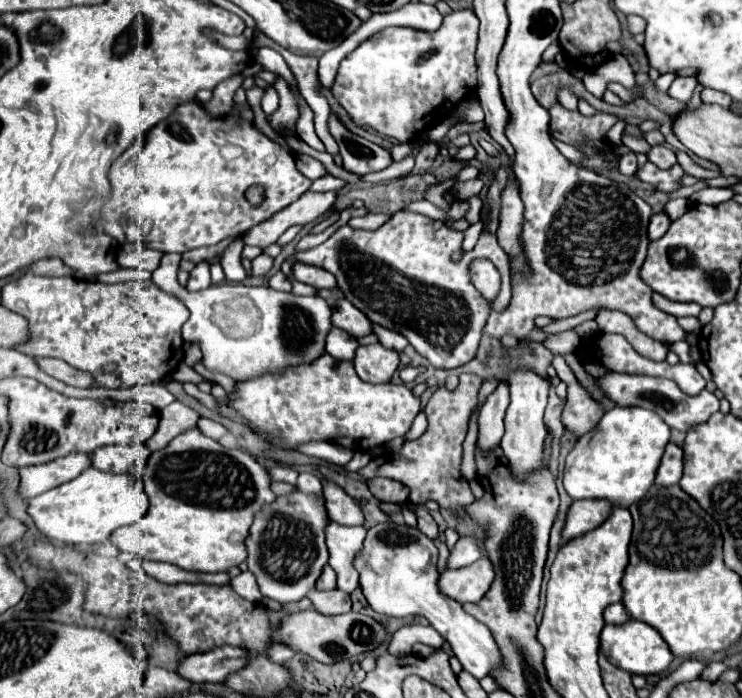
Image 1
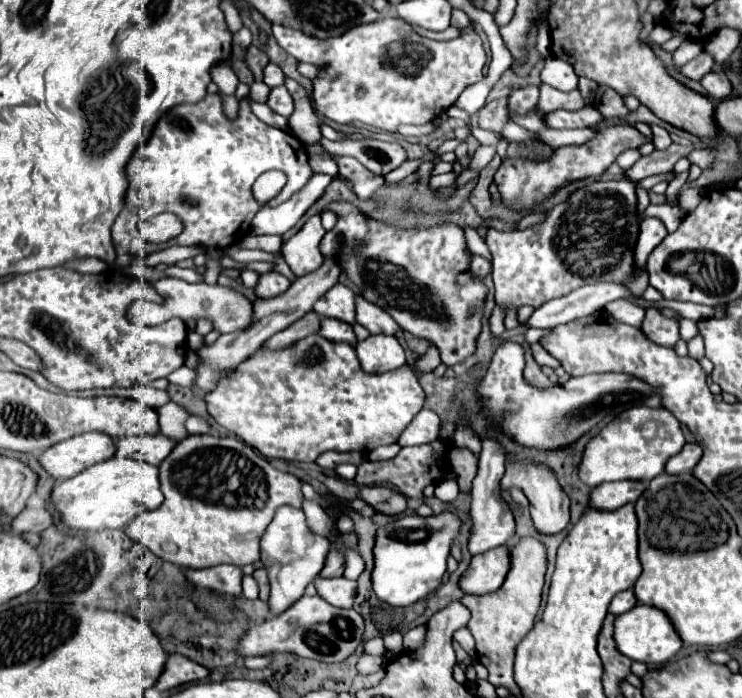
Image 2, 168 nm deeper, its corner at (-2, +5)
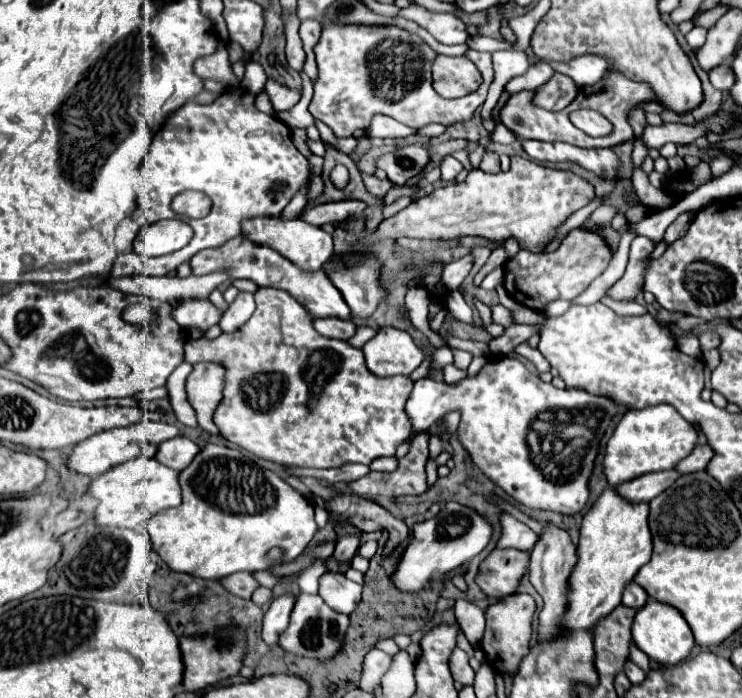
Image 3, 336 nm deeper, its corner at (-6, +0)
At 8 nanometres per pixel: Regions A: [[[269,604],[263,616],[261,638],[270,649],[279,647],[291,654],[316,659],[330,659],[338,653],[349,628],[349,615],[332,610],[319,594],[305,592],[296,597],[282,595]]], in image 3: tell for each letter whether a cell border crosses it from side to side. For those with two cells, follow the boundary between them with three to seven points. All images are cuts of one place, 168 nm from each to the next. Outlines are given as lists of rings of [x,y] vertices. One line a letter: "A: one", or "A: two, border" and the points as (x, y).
A: two, border (295, 597), (288, 616), (288, 625), (279, 635), (277, 646)

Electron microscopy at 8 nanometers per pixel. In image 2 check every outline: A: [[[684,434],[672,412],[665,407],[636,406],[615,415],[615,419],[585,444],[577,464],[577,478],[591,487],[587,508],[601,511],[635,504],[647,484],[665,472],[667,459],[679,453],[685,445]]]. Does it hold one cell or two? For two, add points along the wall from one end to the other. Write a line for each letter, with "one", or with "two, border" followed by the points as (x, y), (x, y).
A: two, border (646, 484), (638, 481), (609, 481), (591, 488)

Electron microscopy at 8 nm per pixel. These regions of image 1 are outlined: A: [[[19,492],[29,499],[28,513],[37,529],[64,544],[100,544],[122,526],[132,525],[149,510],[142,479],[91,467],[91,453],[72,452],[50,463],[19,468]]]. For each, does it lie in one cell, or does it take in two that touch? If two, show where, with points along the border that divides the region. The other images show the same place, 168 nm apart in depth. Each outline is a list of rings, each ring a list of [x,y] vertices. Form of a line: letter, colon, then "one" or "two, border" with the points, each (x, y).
A: two, border (90, 467), (87, 467), (68, 481), (47, 489), (29, 499)

